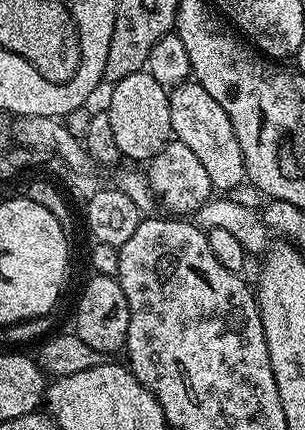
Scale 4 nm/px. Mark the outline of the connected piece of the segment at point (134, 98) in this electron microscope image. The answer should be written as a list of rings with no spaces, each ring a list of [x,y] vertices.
[[[147,70],[115,81],[113,88],[116,89],[108,100],[106,115],[112,127],[117,153],[132,160],[151,162],[174,136],[170,122],[169,89],[162,87]]]

